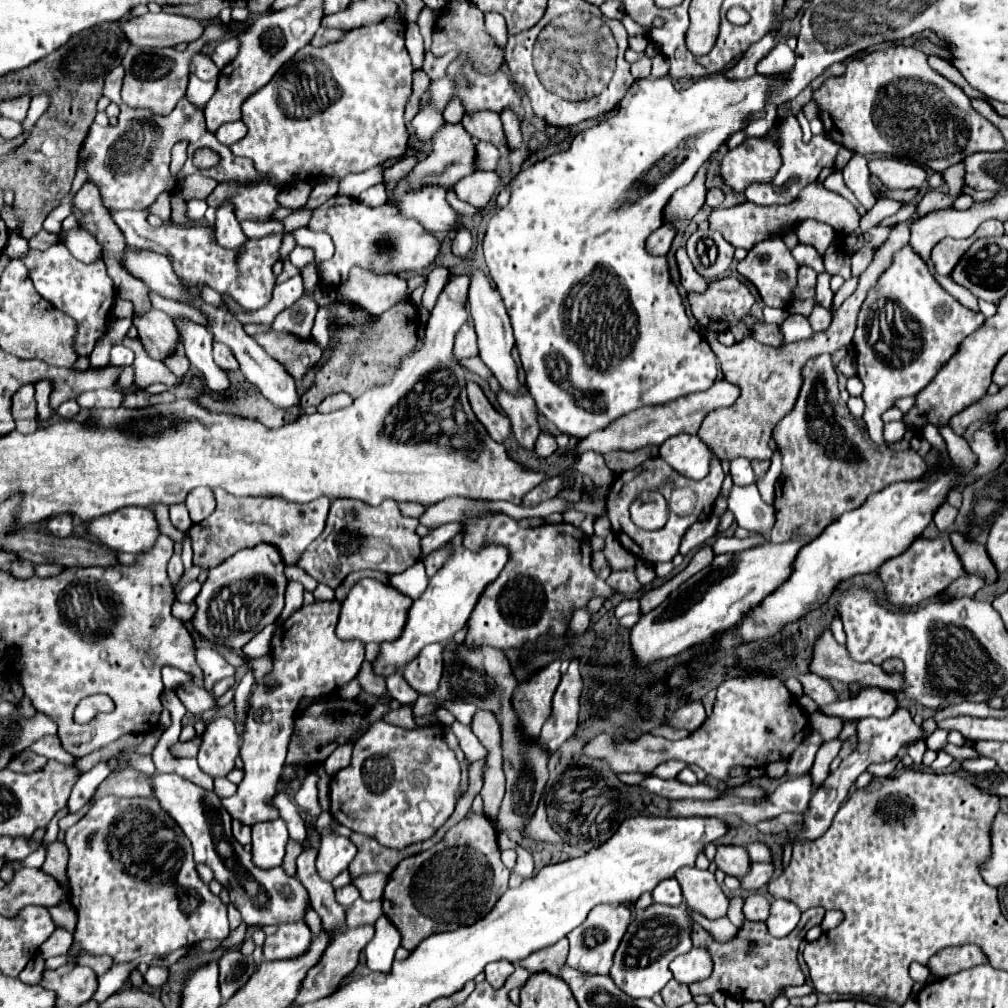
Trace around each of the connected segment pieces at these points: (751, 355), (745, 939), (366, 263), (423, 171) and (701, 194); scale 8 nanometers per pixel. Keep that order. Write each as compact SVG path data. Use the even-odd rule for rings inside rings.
M897 224L891 230L887 242L875 254L873 262L859 276L857 290L839 306L837 314L833 316L831 326L825 332L813 334L813 338L809 338L809 340L773 348L773 346L759 344L751 334L747 334L741 342L737 342L733 346L723 346L717 340L715 332L707 332L707 342L713 350L713 354L719 358L725 380L729 380L741 388L741 396L737 398L737 402L733 406L709 412L699 428L699 438L703 442L707 442L715 450L717 456L723 456L727 460L733 460L739 456L743 456L747 460L769 460L773 456L773 450L769 448L771 432L773 432L775 424L785 414L789 414L791 408L795 406L795 400L797 400L797 394L801 388L801 380L803 380L801 368L805 366L805 362L809 358L815 358L823 352L835 352L835 350L851 344L851 338L855 332L855 322L857 322L857 312L867 296L867 290L873 284L877 284L877 278L881 276L881 272L891 264L891 256L907 244L909 244L909 228L907 228L907 224Z
M823 908L805 910L797 928L785 938L773 938L767 932L765 922L745 922L739 928L739 932L735 934L735 938L729 940L727 944L717 942L707 930L703 930L703 926L693 922L693 946L705 946L711 952L715 968L709 978L689 984L691 994L711 996L713 992L719 990L741 1002L749 1000L749 1002L763 1002L765 1006L769 1006L771 1000L775 1000L777 996L783 994L783 988L801 986L805 982L805 976L799 970L799 962L797 962L799 942L805 938L807 930L821 924L823 916L825 916Z
M335 194L325 204L313 210L307 224L315 232L327 232L335 244L335 256L321 264L321 282L323 284L341 284L347 280L347 274L353 266L373 270L377 274L391 272L399 274L401 270L421 270L427 268L439 254L439 240L431 236L417 220L407 218L399 208L383 204L379 208L369 208L357 198Z
M443 124L437 134L433 136L433 152L423 162L415 164L415 168L403 178L409 188L417 190L429 184L441 184L445 188L451 188L455 182L459 182L463 176L469 176L477 170L477 150L471 142L469 132L461 124Z
M711 160L705 162L703 168L697 172L697 176L691 180L691 184L679 188L665 206L665 222L675 224L677 230L683 230L697 214L697 210L705 204L705 174L709 164Z

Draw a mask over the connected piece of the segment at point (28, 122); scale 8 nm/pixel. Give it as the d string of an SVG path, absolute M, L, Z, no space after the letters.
M39 94L39 96L35 96L35 98L31 100L31 106L29 106L29 110L27 110L27 118L21 122L23 132L29 132L29 130L33 128L33 124L35 124L37 118L47 110L47 106L49 106L49 96L47 96L47 94Z

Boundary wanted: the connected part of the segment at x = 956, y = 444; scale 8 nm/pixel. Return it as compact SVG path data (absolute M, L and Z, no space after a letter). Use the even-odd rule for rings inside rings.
M941 426L941 428L939 428L939 434L943 436L943 440L945 440L945 444L947 444L949 458L951 458L955 464L963 466L965 470L969 470L969 468L975 466L975 456L973 456L973 452L971 452L969 444L967 444L963 438L959 438L949 426Z

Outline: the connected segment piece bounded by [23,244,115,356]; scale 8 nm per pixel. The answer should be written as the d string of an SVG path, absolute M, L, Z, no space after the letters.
M53 244L45 252L29 250L23 258L29 278L35 284L35 290L49 300L57 310L71 316L77 324L75 336L75 352L79 356L91 354L97 340L107 332L107 320L111 314L111 306L115 302L115 286L113 280L107 276L105 262L97 260L93 264L83 264L71 256L71 252L63 244Z

